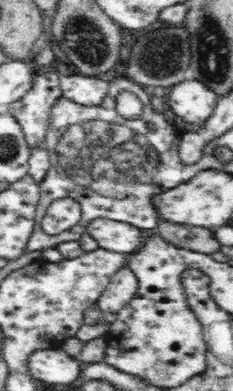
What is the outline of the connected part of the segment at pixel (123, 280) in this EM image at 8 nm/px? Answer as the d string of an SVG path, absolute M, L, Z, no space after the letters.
M127 266L113 276L111 284L97 302L107 323L117 320L117 314L138 295L139 287L137 275Z

